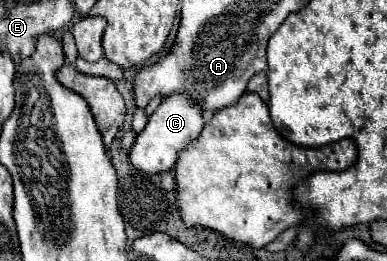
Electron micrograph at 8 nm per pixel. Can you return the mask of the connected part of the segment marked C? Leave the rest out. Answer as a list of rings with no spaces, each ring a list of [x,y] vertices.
[[[172,93],[172,97],[166,97],[160,103],[160,107],[150,115],[144,131],[136,137],[134,147],[130,151],[132,165],[148,175],[172,169],[178,153],[186,145],[190,145],[204,127],[204,115],[198,105],[200,103],[192,101],[192,97],[188,97],[188,93]]]

